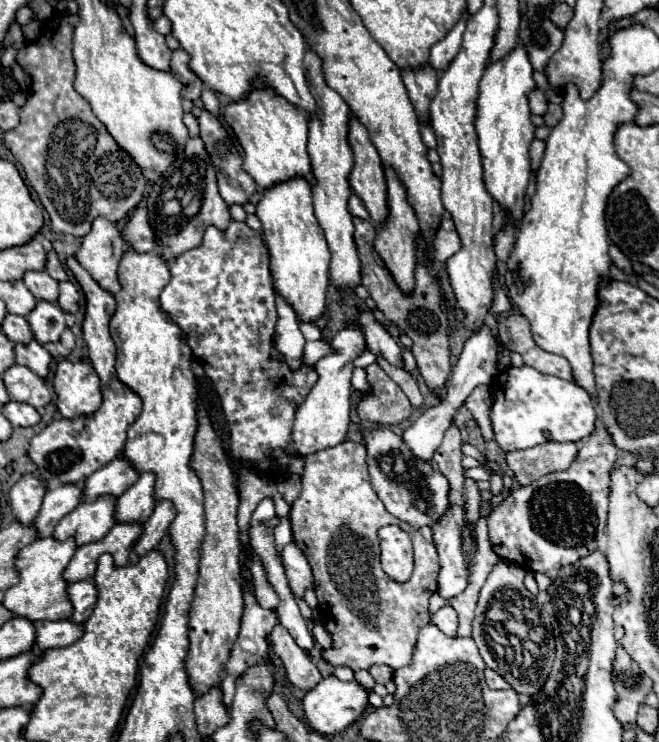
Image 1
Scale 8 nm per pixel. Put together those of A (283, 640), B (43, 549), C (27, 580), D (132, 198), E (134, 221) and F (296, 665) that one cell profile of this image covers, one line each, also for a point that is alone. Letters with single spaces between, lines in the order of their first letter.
A F
B C
D
E

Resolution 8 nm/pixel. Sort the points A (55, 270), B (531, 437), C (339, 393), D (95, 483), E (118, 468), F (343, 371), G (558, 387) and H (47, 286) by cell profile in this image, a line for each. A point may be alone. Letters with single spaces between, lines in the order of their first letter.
A
B G
C F
D E
H

